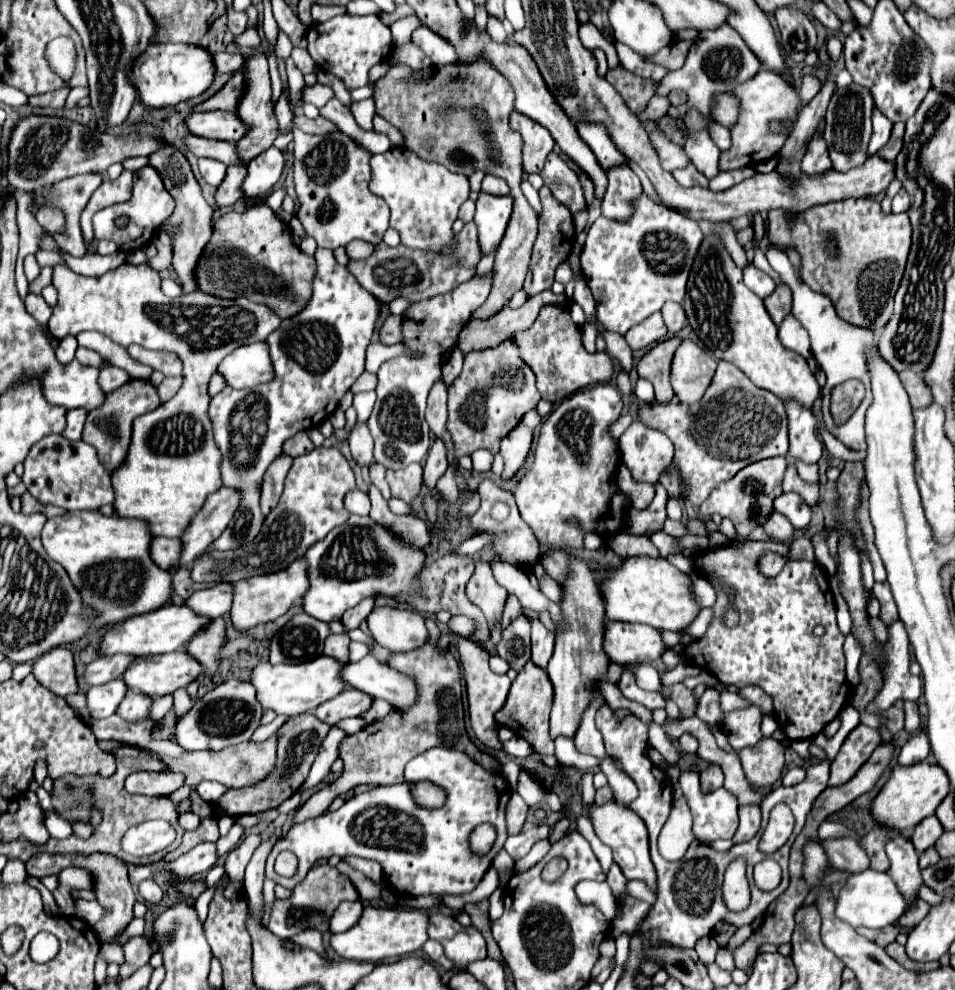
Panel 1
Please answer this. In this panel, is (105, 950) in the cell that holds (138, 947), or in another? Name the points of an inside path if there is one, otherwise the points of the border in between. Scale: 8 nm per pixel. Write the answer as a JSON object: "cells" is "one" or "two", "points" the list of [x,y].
{"cells":"two","points":[[120,965],[122,963],[125,963],[123,946]]}

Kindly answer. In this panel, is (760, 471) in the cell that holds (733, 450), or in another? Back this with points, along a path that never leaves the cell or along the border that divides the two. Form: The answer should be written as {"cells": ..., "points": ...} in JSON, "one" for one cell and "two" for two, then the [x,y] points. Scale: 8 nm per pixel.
{"cells":"two","points":[[707,499],[713,488],[716,488],[720,483],[728,482],[728,479],[735,477],[736,473],[743,470],[744,467],[762,459],[785,456]]}

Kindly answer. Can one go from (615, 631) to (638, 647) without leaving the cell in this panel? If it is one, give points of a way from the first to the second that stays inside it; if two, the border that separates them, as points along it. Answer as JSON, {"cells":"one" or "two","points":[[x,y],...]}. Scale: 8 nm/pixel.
{"cells":"one","points":[[627,637]]}

